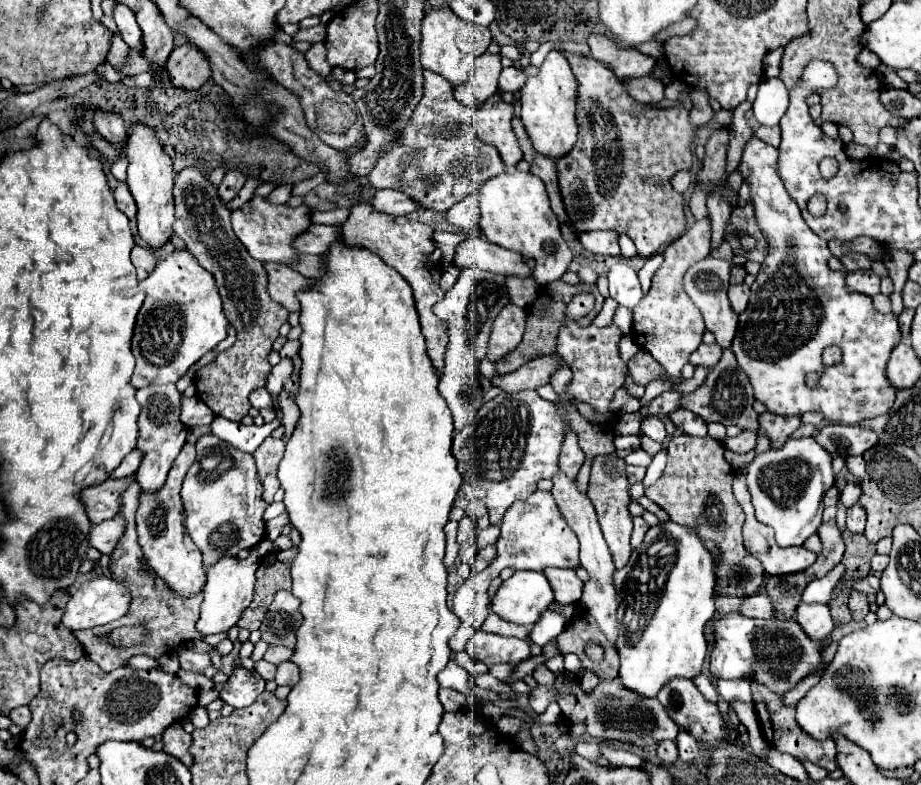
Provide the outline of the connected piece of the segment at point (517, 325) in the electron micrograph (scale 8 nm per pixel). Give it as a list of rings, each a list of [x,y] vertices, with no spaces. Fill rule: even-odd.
[[[507,304],[499,312],[487,342],[487,358],[491,362],[499,360],[501,356],[505,356],[505,352],[511,352],[511,348],[519,344],[525,332],[525,322],[527,322],[527,312],[515,304]]]

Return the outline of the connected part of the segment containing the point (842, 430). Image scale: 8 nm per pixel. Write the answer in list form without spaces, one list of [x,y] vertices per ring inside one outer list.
[[[829,424],[829,426],[821,428],[817,434],[817,440],[833,456],[863,454],[865,450],[869,450],[877,444],[877,436],[871,428],[843,426],[843,424]]]

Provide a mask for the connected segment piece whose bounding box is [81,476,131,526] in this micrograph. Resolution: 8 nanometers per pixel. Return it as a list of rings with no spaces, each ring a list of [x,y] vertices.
[[[121,478],[121,480],[105,480],[103,484],[85,488],[81,494],[81,502],[87,510],[87,516],[91,520],[91,524],[99,524],[103,520],[109,520],[111,516],[117,514],[119,510],[119,494],[123,492],[123,488],[127,488],[127,480],[129,478]]]

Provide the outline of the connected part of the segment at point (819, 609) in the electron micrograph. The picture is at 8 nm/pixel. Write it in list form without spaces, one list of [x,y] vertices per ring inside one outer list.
[[[801,602],[797,606],[795,620],[801,624],[801,628],[807,632],[807,636],[815,640],[823,640],[831,634],[835,628],[829,606],[827,604],[805,604]]]

